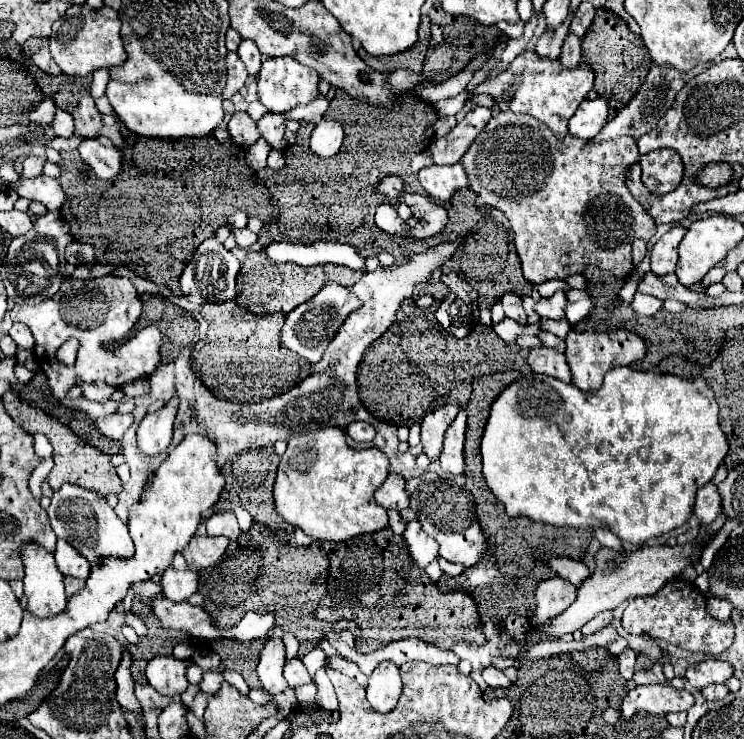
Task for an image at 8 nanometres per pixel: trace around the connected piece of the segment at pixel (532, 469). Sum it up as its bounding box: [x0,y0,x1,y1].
[481,366,727,546]

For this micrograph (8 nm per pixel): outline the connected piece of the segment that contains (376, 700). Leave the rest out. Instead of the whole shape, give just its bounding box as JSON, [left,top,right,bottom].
[367,660,401,714]

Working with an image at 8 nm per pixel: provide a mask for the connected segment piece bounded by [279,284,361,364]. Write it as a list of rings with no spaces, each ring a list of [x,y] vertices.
[[[327,284],[309,302],[303,302],[301,306],[297,306],[293,312],[289,312],[285,316],[285,326],[283,326],[279,338],[289,350],[297,352],[307,362],[315,364],[321,360],[325,348],[333,340],[333,334],[337,332],[341,322],[347,318],[349,312],[357,310],[357,306],[361,306],[361,302],[357,302],[357,298],[353,298],[353,294],[349,294],[347,288],[343,288],[339,284]]]

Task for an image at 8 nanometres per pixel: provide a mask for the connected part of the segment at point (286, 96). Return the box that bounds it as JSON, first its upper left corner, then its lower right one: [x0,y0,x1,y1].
[257,58,319,112]

